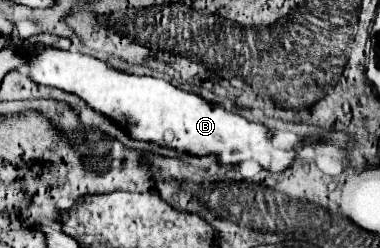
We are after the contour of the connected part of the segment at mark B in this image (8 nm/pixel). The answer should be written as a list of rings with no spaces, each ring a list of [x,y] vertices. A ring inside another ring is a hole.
[[[22,46],[22,50],[26,50],[28,56],[34,56],[30,60],[30,76],[34,82],[78,94],[94,110],[114,118],[124,130],[132,134],[132,138],[180,148],[190,154],[216,154],[222,164],[256,160],[262,168],[270,172],[280,172],[290,166],[296,154],[294,150],[276,150],[270,142],[266,126],[248,122],[238,114],[226,112],[222,106],[214,106],[202,100],[198,94],[180,90],[166,80],[118,72],[106,62],[78,52],[62,52],[54,48],[32,50],[30,46]]]

